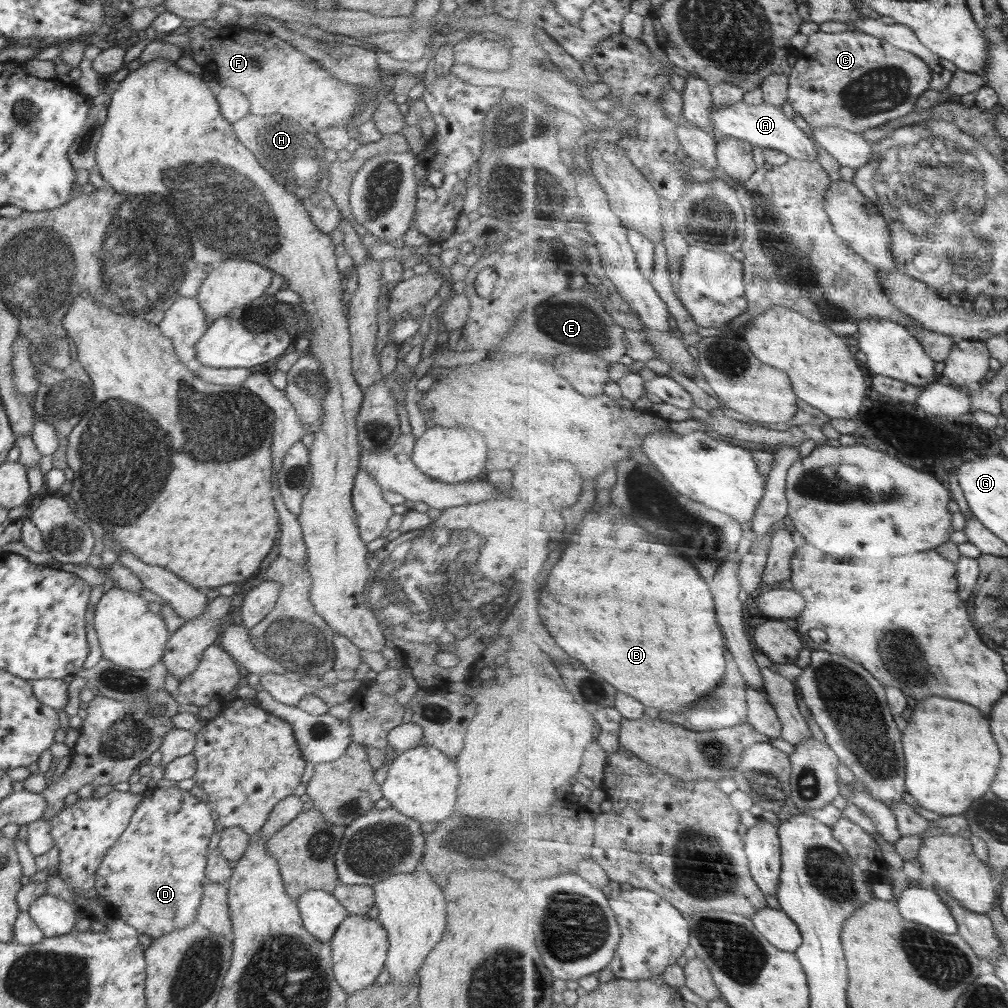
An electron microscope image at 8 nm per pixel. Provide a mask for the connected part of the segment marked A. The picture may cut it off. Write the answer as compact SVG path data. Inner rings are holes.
M740 101L733 105L714 105L711 112L716 129L725 137L746 140L762 149L778 149L780 152L790 154L796 160L808 160L808 162L821 161L820 150L816 147L816 140L811 132L801 123L796 124L793 118L786 116L782 107L766 102L755 105Z

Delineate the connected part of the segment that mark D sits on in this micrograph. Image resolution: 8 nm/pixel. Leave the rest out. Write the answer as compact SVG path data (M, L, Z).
M155 788L151 793L144 795L142 802L136 807L129 825L125 828L125 831L118 837L118 840L114 843L114 846L108 850L104 855L103 861L99 864L98 870L95 874L95 890L98 896L103 900L103 903L108 907L116 910L116 916L118 919L122 919L125 923L130 924L135 930L138 930L140 934L146 934L152 939L156 937L168 934L176 929L187 927L189 924L197 921L196 915L198 907L202 902L202 888L210 882L205 873L205 866L207 863L208 843L210 837L214 834L215 821L212 817L211 806L206 802L199 800L196 796L192 795L190 791L182 790L181 788Z

